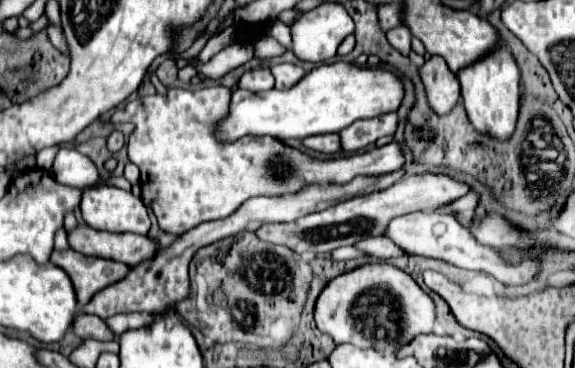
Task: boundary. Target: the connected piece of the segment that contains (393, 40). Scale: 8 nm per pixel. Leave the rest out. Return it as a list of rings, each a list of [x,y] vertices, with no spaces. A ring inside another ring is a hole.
[[[395,27],[391,31],[387,31],[387,41],[399,51],[399,53],[408,56],[411,51],[411,33],[405,27]]]

